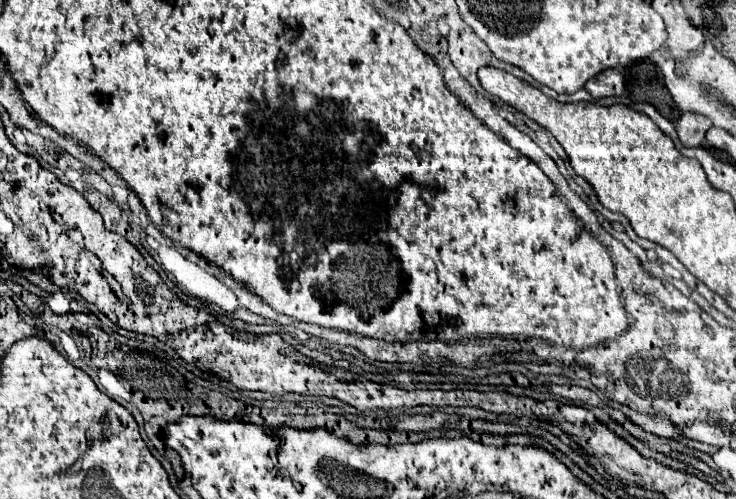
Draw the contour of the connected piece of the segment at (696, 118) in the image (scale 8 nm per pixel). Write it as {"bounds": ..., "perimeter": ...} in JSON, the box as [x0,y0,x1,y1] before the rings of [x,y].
{"bounds":[676,112,712,146],"perimeter":[[[682,112],[678,124],[676,124],[676,132],[678,138],[684,146],[700,146],[704,142],[704,134],[706,130],[712,126],[712,122],[696,112]]]}

